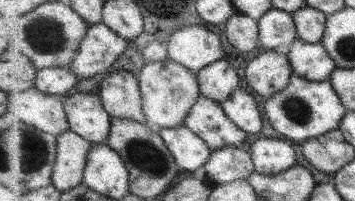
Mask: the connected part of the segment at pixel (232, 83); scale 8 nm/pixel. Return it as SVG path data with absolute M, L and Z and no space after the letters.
M218 60L197 73L201 94L217 102L225 102L238 88L244 84L237 70L229 66L229 62Z

